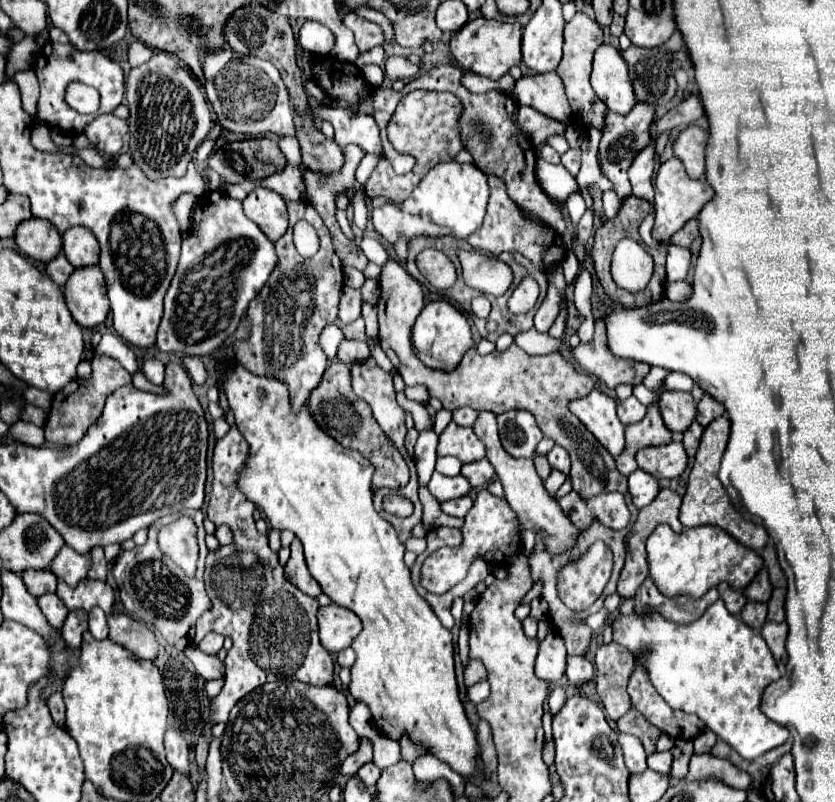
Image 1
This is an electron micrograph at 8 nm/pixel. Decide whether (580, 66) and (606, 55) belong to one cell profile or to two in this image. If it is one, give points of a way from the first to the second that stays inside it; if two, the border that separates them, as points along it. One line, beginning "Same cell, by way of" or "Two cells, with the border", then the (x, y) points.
Two cells, with the border (604, 44), (601, 44), (595, 52), (590, 81), (596, 97), (604, 103), (608, 112)

